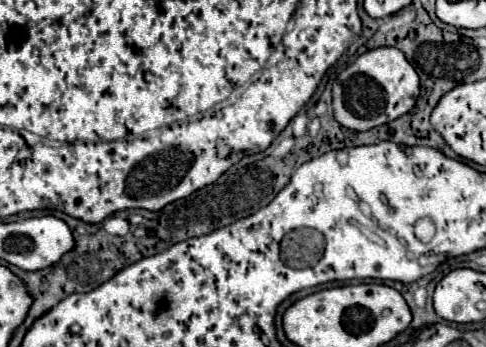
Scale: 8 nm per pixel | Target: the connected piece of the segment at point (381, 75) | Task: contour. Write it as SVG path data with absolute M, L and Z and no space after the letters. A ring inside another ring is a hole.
M375 48L347 66L333 84L335 120L357 132L371 130L407 114L419 96L419 76L399 48Z

